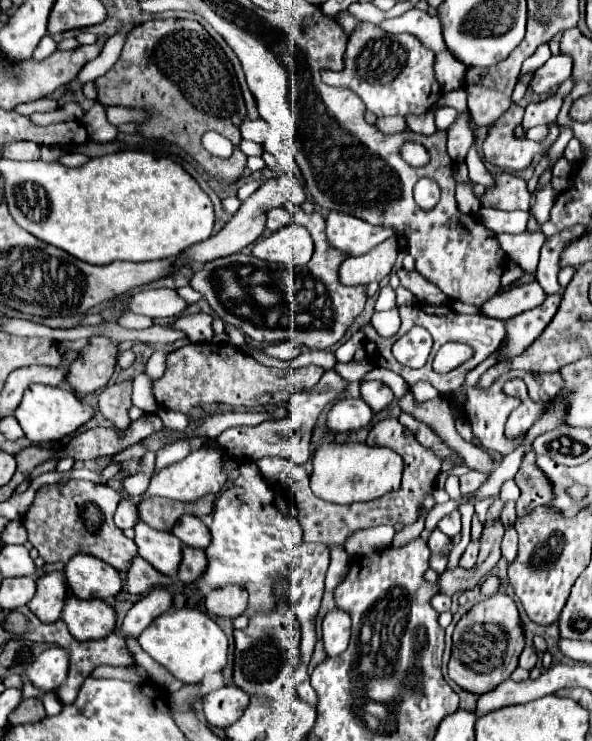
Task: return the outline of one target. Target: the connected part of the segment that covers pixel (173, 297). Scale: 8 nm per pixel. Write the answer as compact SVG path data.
M142 289L130 297L128 303L132 313L146 315L152 319L178 317L188 303L174 289Z

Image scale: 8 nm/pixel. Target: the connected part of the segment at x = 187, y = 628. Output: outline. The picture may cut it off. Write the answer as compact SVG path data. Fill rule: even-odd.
M176 609L174 613L164 613L160 615L140 637L138 637L142 649L156 661L160 663L164 669L168 669L178 681L182 681L184 685L196 685L202 681L202 677L206 673L216 673L222 671L226 667L226 653L228 653L228 639L224 635L224 631L202 611L198 609Z

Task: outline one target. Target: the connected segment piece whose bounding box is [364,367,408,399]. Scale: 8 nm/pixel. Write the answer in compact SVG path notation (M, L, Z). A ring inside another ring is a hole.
M384 367L372 369L364 379L366 379L366 381L368 381L368 379L380 379L382 383L386 383L386 385L392 389L392 393L396 395L396 399L400 399L400 397L406 395L406 391L408 391L408 383L406 383L398 373L388 371L388 369L384 369Z

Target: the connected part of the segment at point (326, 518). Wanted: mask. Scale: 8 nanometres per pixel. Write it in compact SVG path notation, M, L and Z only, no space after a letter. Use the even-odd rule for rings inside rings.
M388 417L380 423L376 423L370 433L368 433L368 445L384 445L388 449L394 449L396 453L402 455L404 459L404 475L402 475L402 485L396 493L388 493L376 501L368 503L350 503L350 505L336 505L318 499L312 489L310 489L310 475L306 473L304 467L288 461L288 459L278 459L278 457L264 457L258 463L262 475L268 477L268 483L276 489L288 489L288 501L278 501L278 509L284 511L286 515L298 517L302 527L304 527L304 541L318 541L324 545L344 545L346 537L358 529L368 529L368 527L378 527L378 525L412 525L418 519L418 507L424 503L426 495L434 493L436 487L436 477L440 473L442 461L436 461L428 449L424 449L412 433L394 417Z

